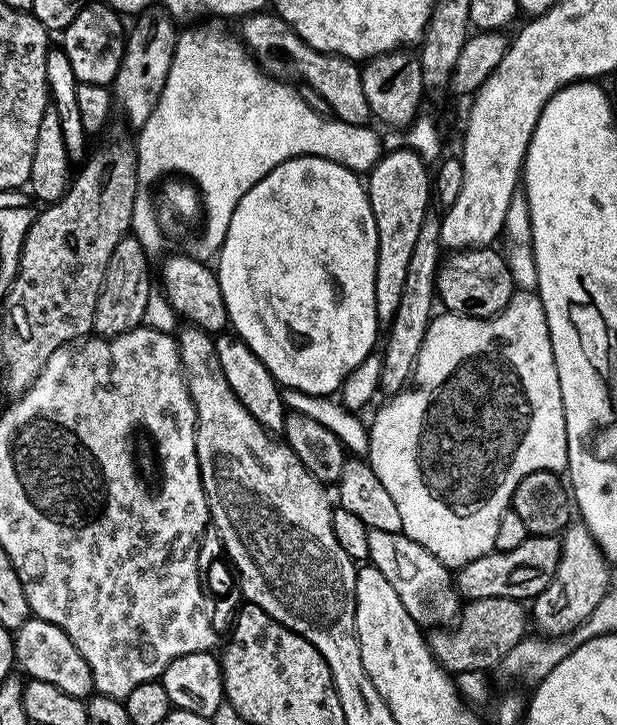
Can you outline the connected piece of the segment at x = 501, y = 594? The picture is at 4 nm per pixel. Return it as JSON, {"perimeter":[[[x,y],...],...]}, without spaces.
{"perimeter":[[[529,535],[522,546],[515,550],[488,552],[482,558],[474,558],[474,562],[463,564],[455,573],[456,590],[465,601],[482,598],[514,598],[521,602],[535,600],[546,586],[550,586],[550,578],[554,578],[554,570],[558,570],[560,561],[560,536]]]}

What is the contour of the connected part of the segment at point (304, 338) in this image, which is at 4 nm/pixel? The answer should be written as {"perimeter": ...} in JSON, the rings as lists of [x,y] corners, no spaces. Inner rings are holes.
{"perimeter":[[[295,156],[293,160],[282,162],[282,166],[278,166],[274,170],[270,170],[270,174],[266,174],[266,178],[262,178],[250,190],[246,190],[246,194],[242,194],[242,198],[238,202],[238,206],[234,210],[234,218],[230,218],[230,230],[226,230],[226,242],[220,247],[218,253],[218,261],[220,260],[220,268],[218,267],[218,275],[220,277],[220,285],[222,286],[222,298],[224,305],[228,311],[228,324],[231,331],[240,339],[245,340],[250,346],[250,350],[254,350],[254,354],[259,360],[270,370],[270,374],[276,380],[276,383],[285,387],[293,388],[296,391],[305,392],[308,395],[329,396],[341,391],[343,382],[346,377],[353,372],[359,364],[373,355],[372,347],[376,344],[376,328],[378,329],[378,321],[376,318],[376,303],[374,302],[374,278],[376,277],[376,255],[378,254],[378,230],[374,222],[374,214],[372,207],[368,201],[367,187],[362,183],[361,177],[355,172],[351,172],[346,165],[339,164],[333,160],[328,160],[324,156]]]}

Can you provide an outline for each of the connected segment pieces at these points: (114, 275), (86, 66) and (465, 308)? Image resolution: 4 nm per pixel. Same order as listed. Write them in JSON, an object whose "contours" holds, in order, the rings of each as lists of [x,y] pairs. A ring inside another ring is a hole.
{"contours":[[[[123,236],[118,246],[114,246],[114,254],[110,254],[110,263],[106,266],[106,278],[102,278],[98,302],[94,306],[92,332],[97,337],[111,338],[143,325],[146,302],[154,294],[152,280],[148,277],[148,260],[149,253],[144,251],[136,236]]],[[[88,2],[85,3],[84,8],[78,14],[78,18],[74,18],[74,22],[70,22],[70,26],[64,29],[62,47],[66,58],[70,58],[70,66],[74,66],[74,74],[79,83],[111,85],[115,81],[124,57],[124,42],[126,39],[126,24],[124,28],[123,22],[120,20],[123,20],[121,13],[108,7],[107,3],[92,4],[92,2]]],[[[491,247],[456,250],[443,261],[436,272],[436,294],[441,305],[459,316],[489,320],[507,306],[514,291],[508,261],[503,255],[491,252]]]]}

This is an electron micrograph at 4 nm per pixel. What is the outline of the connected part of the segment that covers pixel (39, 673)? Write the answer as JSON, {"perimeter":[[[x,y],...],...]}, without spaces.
{"perimeter":[[[29,618],[21,628],[15,629],[16,668],[25,677],[42,682],[50,682],[50,686],[58,686],[71,696],[87,698],[93,695],[92,671],[86,664],[86,658],[78,654],[78,646],[70,642],[70,638],[58,626],[45,620]]]}

